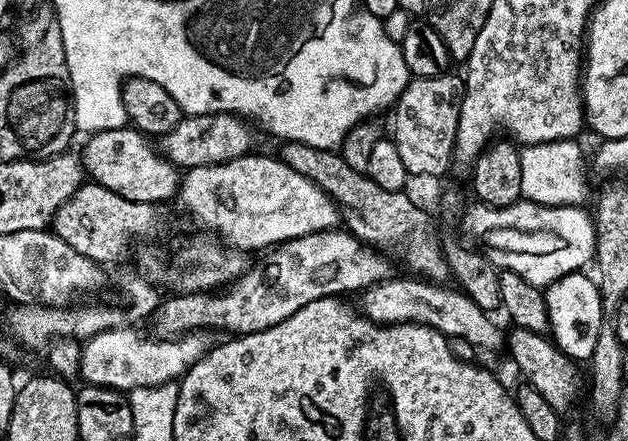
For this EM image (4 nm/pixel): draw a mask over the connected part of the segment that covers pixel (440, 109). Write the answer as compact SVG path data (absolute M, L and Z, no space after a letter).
M447 71L441 73L438 77L416 77L411 80L407 85L405 91L398 97L398 104L393 106L392 114L394 113L394 134L392 134L392 140L396 151L400 151L400 160L403 161L407 174L411 178L414 177L438 177L445 171L449 165L452 165L454 161L454 140L456 139L456 131L458 130L458 109L462 106L462 95L464 92L464 81L461 76L453 77L453 72Z

